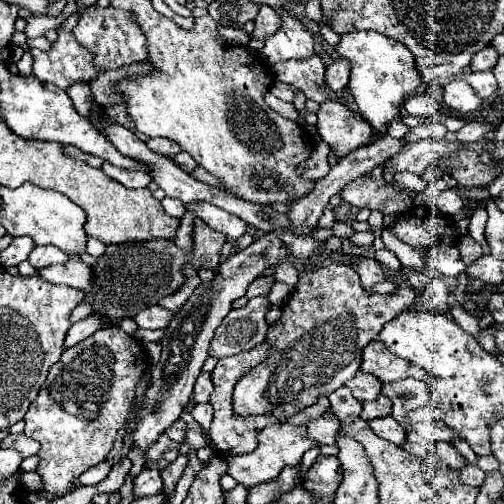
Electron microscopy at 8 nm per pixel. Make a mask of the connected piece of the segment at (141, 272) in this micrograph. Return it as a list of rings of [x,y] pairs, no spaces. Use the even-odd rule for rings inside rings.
[[[200,218],[194,220],[194,238],[192,250],[178,248],[172,240],[144,240],[128,244],[108,244],[104,256],[92,266],[92,288],[84,294],[86,304],[92,306],[92,314],[100,314],[108,324],[120,324],[120,320],[134,318],[140,310],[158,304],[162,298],[174,294],[184,282],[184,266],[192,264],[196,270],[208,268],[216,270],[220,266],[220,248],[226,238],[220,232],[214,232]]]

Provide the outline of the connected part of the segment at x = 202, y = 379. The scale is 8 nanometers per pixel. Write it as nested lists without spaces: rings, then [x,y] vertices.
[[[202,372],[196,380],[196,386],[194,386],[194,398],[196,402],[208,402],[210,400],[210,394],[212,394],[212,372]]]

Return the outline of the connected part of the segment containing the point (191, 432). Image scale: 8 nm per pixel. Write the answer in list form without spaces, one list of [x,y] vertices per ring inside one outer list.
[[[188,418],[188,434],[186,434],[186,442],[190,444],[190,448],[202,448],[206,446],[206,440],[202,436],[202,428],[196,424],[196,420]]]

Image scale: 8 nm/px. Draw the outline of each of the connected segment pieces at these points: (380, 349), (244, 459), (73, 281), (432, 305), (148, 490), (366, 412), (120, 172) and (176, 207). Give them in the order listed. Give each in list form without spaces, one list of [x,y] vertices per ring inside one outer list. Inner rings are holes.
[[[380,340],[368,344],[362,354],[362,370],[374,374],[382,382],[398,382],[404,378],[416,378],[426,382],[426,372],[398,356],[394,356]]]
[[[290,422],[270,424],[258,434],[258,448],[254,452],[238,454],[238,456],[226,456],[228,474],[232,478],[236,478],[240,484],[244,484],[246,488],[250,488],[250,486],[256,486],[256,484],[262,484],[266,480],[276,478],[282,472],[282,468],[286,468],[286,466],[300,464],[302,454],[306,450],[314,448],[314,446],[318,446],[318,444],[308,438],[308,428],[306,426],[294,426]]]
[[[70,258],[66,264],[60,266],[48,266],[38,270],[38,276],[50,284],[64,284],[64,286],[72,286],[78,290],[90,288],[90,266],[84,264],[80,258]]]
[[[442,276],[432,278],[428,288],[422,292],[422,300],[420,300],[420,304],[424,306],[422,310],[434,310],[434,312],[446,314],[448,312],[448,300],[446,300],[448,294],[450,294],[450,290],[448,290],[444,278]]]
[[[142,470],[136,478],[134,478],[134,490],[132,490],[132,498],[144,498],[150,496],[154,492],[162,490],[162,478],[158,470]]]
[[[380,394],[374,402],[364,402],[364,408],[362,408],[362,418],[364,420],[374,420],[374,418],[384,418],[384,416],[390,416],[392,412],[392,402],[388,396]]]
[[[104,162],[104,164],[102,164],[102,170],[104,170],[110,178],[114,178],[116,182],[124,184],[126,188],[144,188],[144,186],[148,186],[148,184],[150,184],[150,180],[152,180],[152,176],[150,176],[150,174],[146,174],[146,172],[124,170],[124,168],[118,168],[118,166],[108,164],[108,162]]]
[[[165,197],[161,204],[167,214],[169,214],[172,217],[180,219],[185,212],[185,208],[182,202],[178,199],[173,199],[170,197]]]

